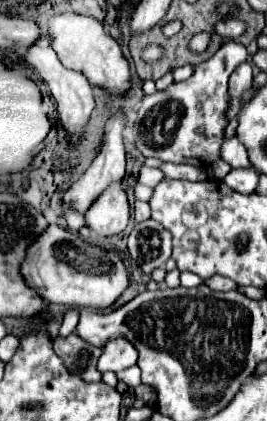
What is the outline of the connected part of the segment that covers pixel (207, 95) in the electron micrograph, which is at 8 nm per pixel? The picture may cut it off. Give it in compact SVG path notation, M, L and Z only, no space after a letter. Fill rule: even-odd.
M230 40L212 58L198 64L188 80L144 96L134 122L134 144L142 156L198 168L208 168L220 160L220 146L226 138L224 130L228 126L230 110L228 78L246 56L246 48L240 42Z

